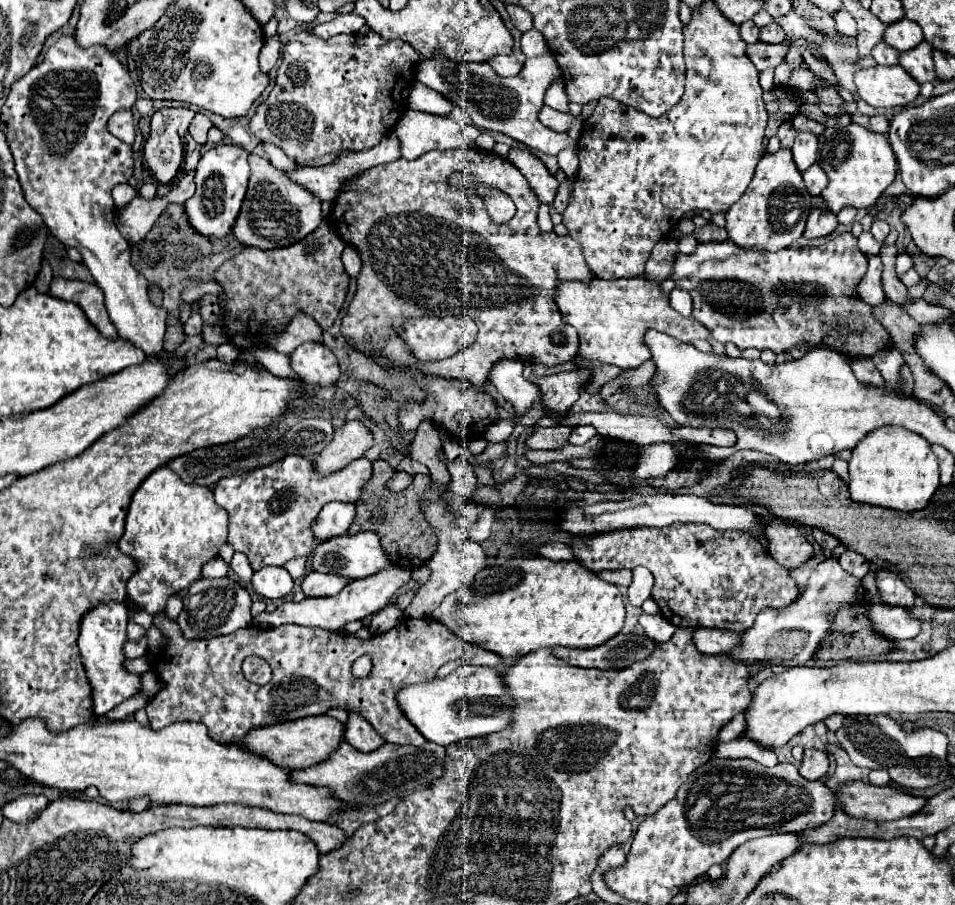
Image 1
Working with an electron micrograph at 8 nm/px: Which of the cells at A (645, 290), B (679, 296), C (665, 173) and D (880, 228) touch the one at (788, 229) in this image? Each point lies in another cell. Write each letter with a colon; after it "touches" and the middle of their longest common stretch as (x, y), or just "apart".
A: apart
B: apart
C: touches (748, 184)
D: apart

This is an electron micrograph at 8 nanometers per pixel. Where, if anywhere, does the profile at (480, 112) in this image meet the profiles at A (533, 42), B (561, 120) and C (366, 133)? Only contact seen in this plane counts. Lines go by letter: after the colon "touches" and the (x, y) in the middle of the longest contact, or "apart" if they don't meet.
A: touches (538, 57)
B: touches (546, 125)
C: touches (417, 68)

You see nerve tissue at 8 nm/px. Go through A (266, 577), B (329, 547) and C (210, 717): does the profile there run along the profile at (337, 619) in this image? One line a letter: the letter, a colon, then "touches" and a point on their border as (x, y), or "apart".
A: touches (283, 599)
B: touches (371, 575)
C: touches (298, 625)

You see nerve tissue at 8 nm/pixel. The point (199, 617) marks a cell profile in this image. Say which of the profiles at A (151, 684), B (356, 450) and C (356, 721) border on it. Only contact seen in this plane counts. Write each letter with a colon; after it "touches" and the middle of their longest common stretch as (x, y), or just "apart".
A: apart
B: apart
C: apart

